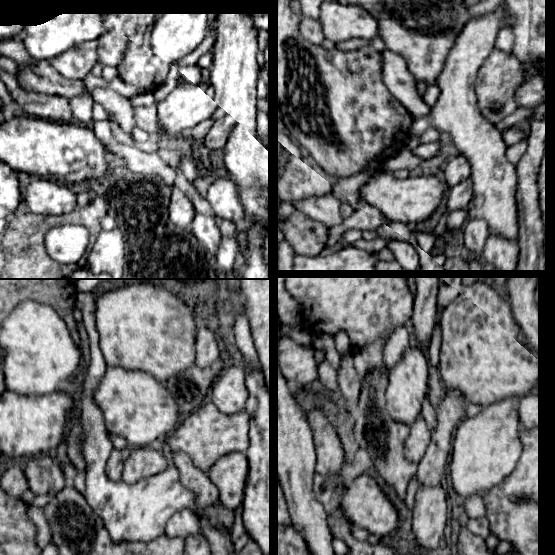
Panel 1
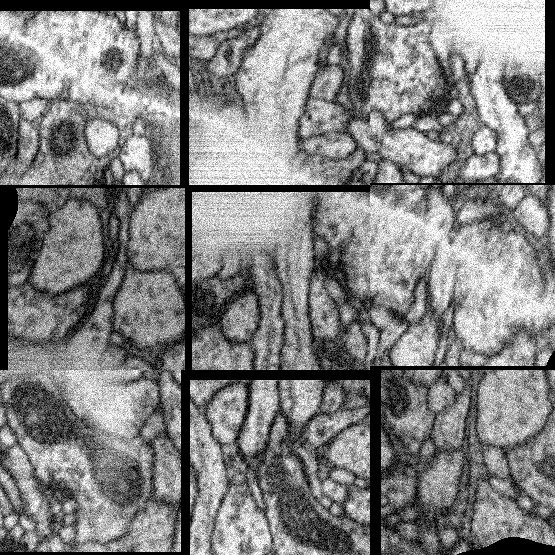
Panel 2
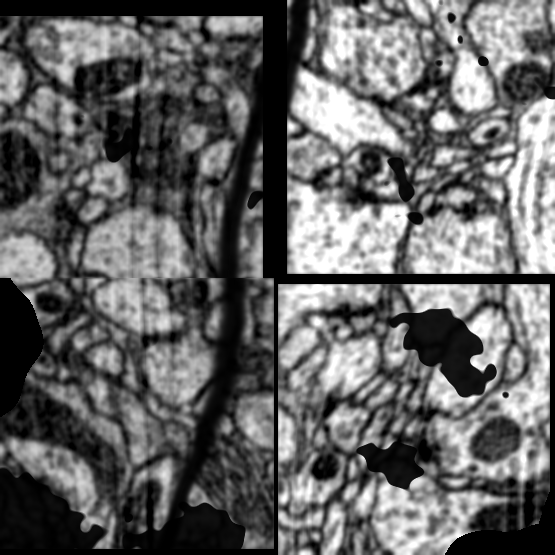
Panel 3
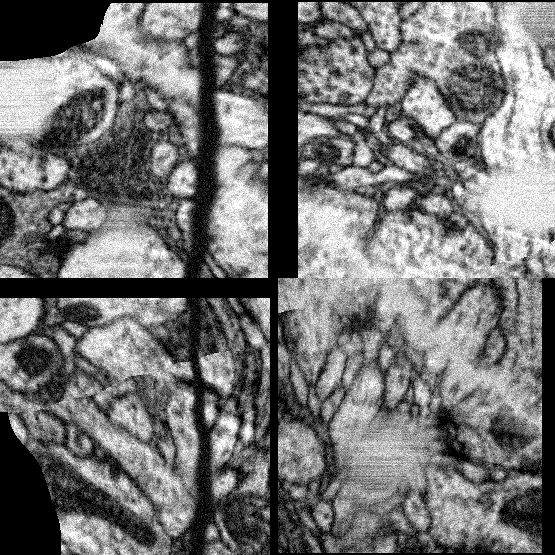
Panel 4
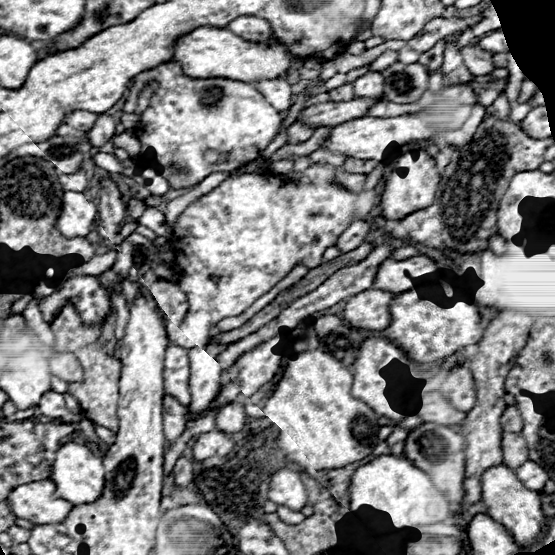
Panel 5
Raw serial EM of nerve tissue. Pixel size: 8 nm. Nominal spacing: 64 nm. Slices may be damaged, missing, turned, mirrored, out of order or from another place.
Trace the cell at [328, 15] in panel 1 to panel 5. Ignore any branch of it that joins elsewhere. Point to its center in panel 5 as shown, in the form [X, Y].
[26, 376]

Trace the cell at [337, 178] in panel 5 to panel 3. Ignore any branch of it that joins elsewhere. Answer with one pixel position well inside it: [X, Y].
[304, 338]

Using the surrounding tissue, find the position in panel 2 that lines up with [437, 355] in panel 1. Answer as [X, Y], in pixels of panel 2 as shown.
[457, 300]

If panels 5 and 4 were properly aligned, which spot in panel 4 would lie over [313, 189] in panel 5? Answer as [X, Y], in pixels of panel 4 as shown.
[335, 354]

